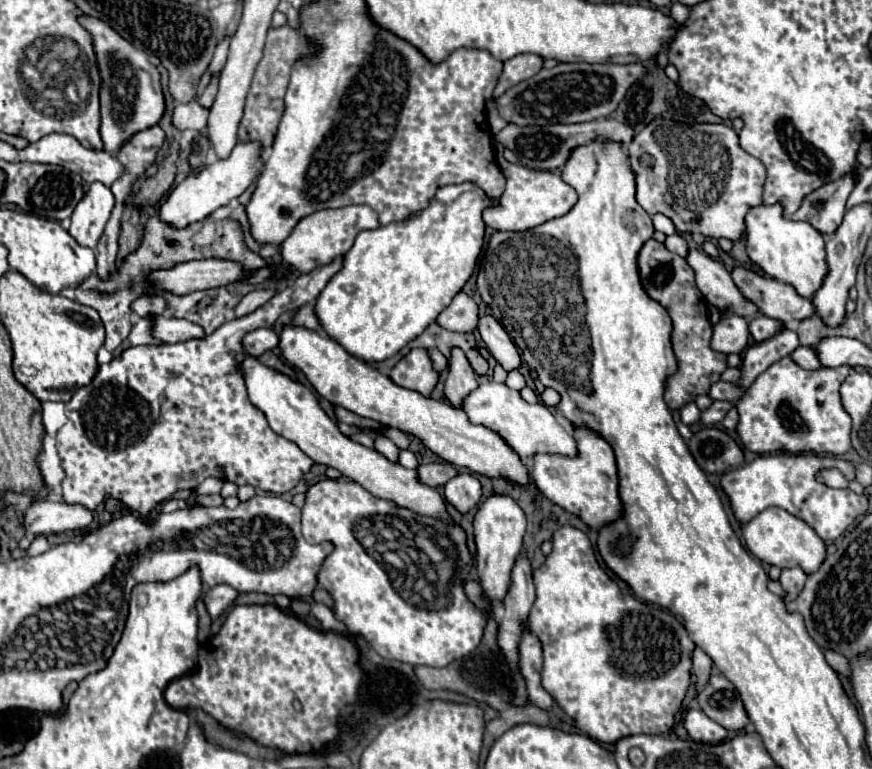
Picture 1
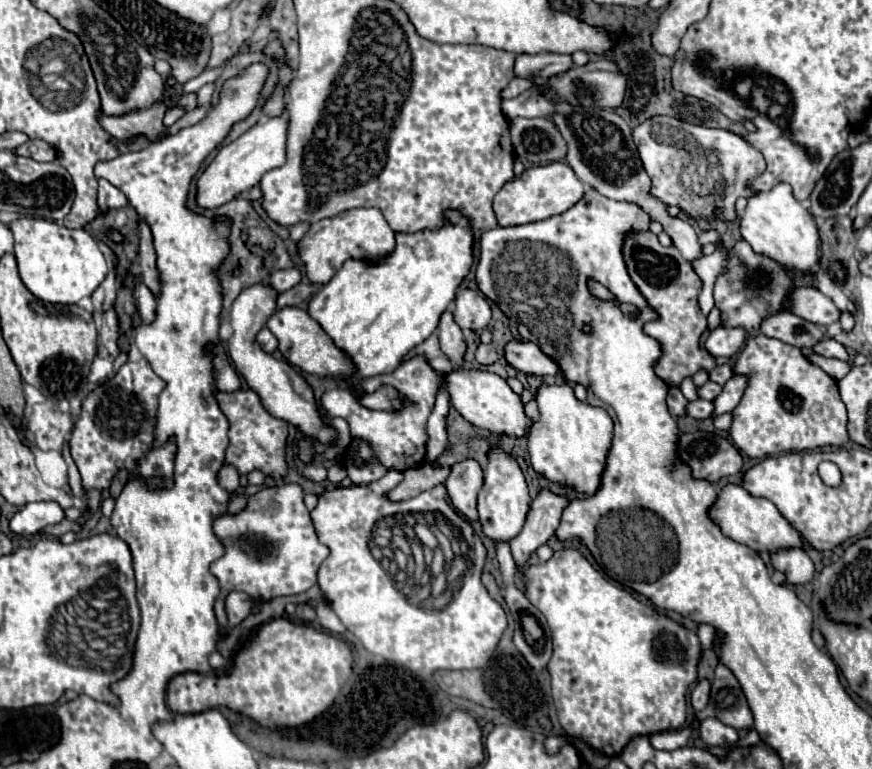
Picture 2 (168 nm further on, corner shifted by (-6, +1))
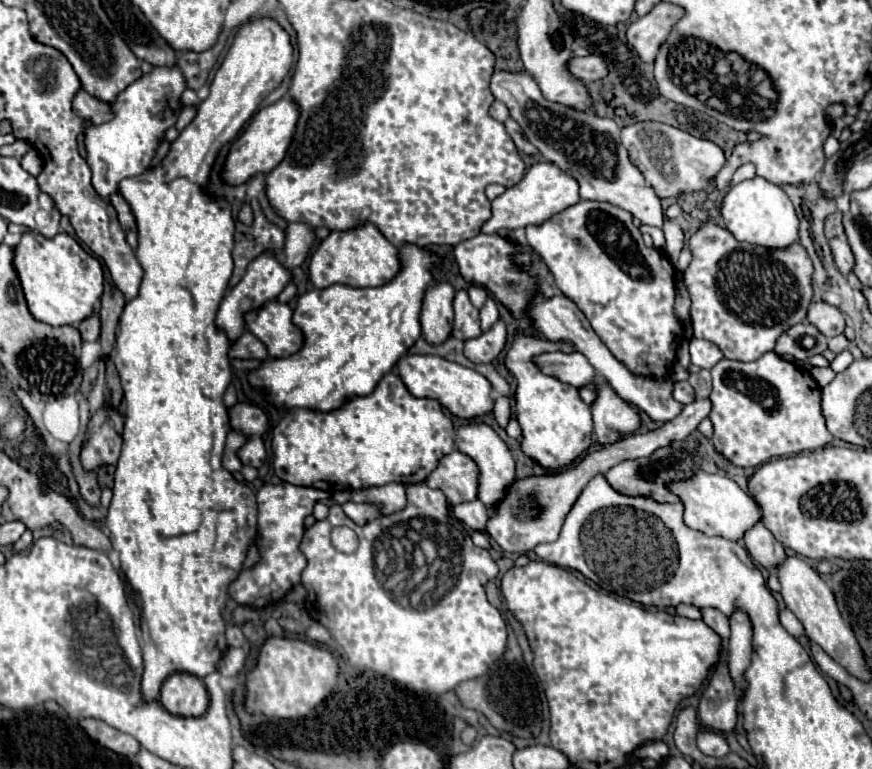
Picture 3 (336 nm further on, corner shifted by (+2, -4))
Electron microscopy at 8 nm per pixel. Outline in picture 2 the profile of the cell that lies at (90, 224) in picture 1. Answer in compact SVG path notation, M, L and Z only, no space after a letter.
M98 179L98 205L102 209L120 209L128 205L128 199L110 181Z

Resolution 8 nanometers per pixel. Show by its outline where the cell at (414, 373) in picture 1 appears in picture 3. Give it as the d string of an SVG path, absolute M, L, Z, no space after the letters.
M390 372L380 380L372 394L346 398L336 410L322 412L298 408L288 412L272 432L272 450L276 476L294 486L312 486L334 492L382 486L386 482L418 484L426 480L442 456L454 450L454 426L436 400L412 396L400 374Z

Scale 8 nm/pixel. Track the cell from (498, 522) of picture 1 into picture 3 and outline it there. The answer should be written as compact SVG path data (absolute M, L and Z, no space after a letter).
M466 424L466 426L460 426L456 430L456 438L454 438L454 444L456 444L456 450L460 450L462 454L470 456L478 470L480 470L480 476L478 476L478 500L490 510L494 512L500 504L500 500L506 498L506 492L508 488L514 484L516 480L516 474L514 474L514 458L508 450L508 446L502 442L502 438L486 424Z

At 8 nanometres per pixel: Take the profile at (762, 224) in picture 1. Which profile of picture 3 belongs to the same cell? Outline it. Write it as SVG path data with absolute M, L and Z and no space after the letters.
M760 176L740 182L724 196L722 218L724 218L724 226L740 242L774 248L774 250L790 248L800 242L800 236L798 236L800 220L796 216L796 210L794 210L790 198L784 194L784 190L780 186L770 184L768 180L762 180Z

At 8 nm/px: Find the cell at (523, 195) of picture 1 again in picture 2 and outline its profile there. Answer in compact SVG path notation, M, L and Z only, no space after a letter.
M554 161L550 165L530 167L522 173L520 179L506 183L494 197L494 213L500 227L524 225L564 213L566 209L576 205L582 199L582 195L584 195L584 185L574 175L570 165L564 161Z

